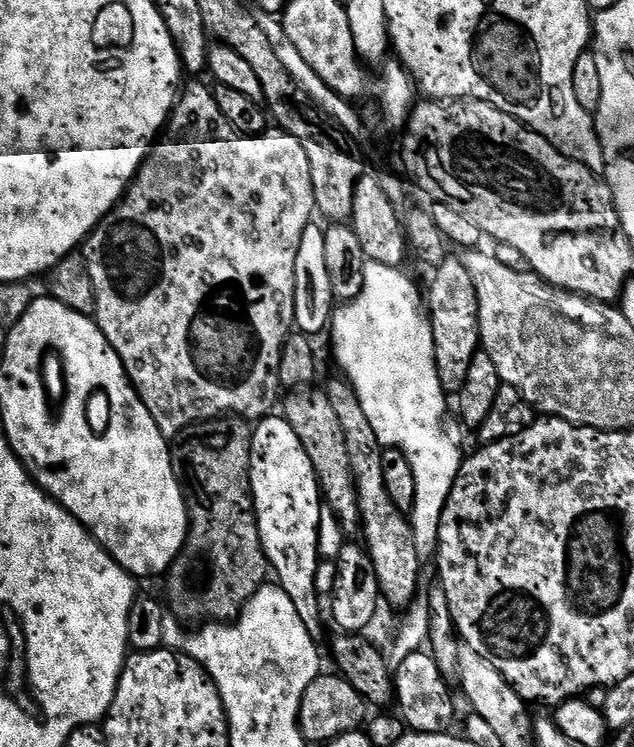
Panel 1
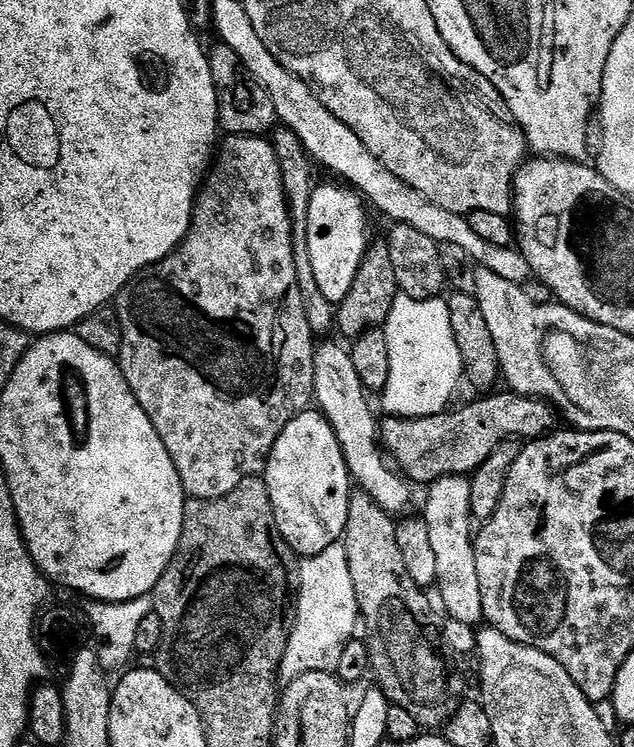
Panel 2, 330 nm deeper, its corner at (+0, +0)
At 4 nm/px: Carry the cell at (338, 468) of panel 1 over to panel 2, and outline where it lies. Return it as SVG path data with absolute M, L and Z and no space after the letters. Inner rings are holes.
M356 490L350 498L342 543L350 566L350 578L354 578L354 594L358 598L360 614L363 623L368 623L367 654L371 675L376 675L375 683L386 693L392 704L402 706L402 710L410 710L421 729L440 730L465 699L466 678L455 663L461 660L462 654L444 642L441 615L436 615L428 594L417 586L410 574L406 574L402 550L398 550L396 525L393 513L378 506L378 502L370 498L370 494Z

